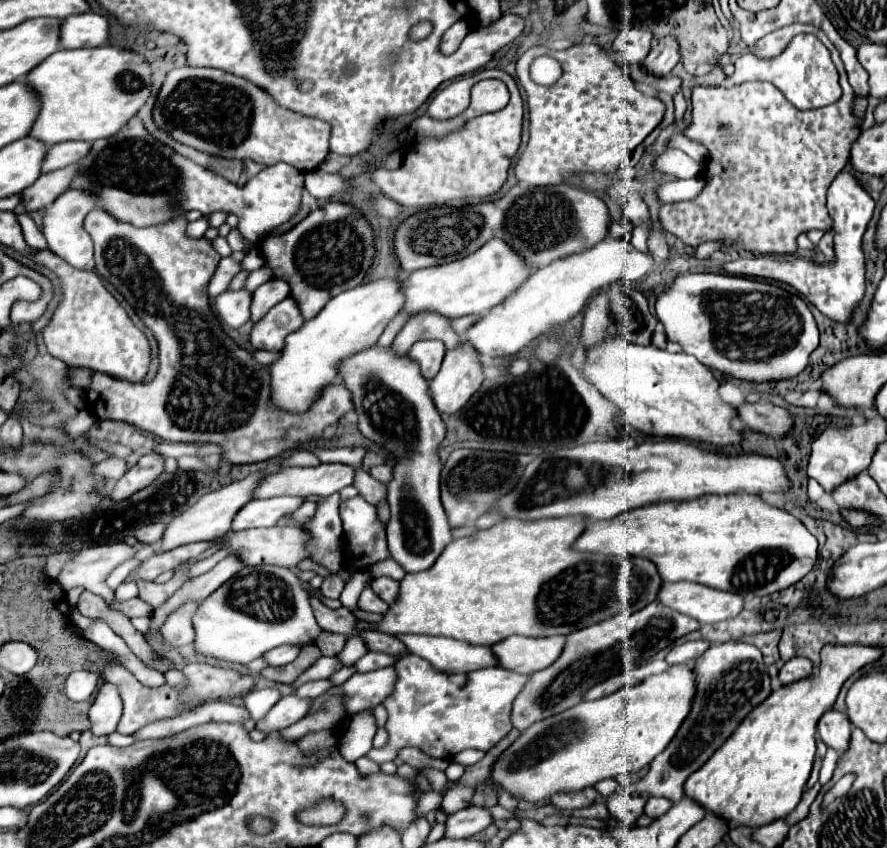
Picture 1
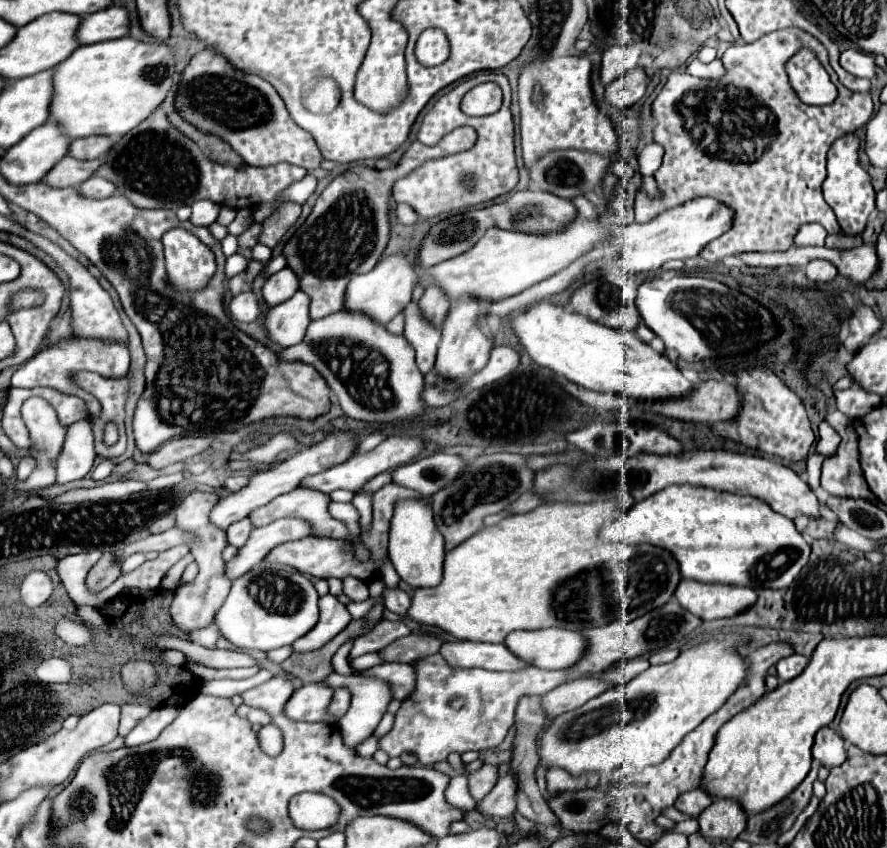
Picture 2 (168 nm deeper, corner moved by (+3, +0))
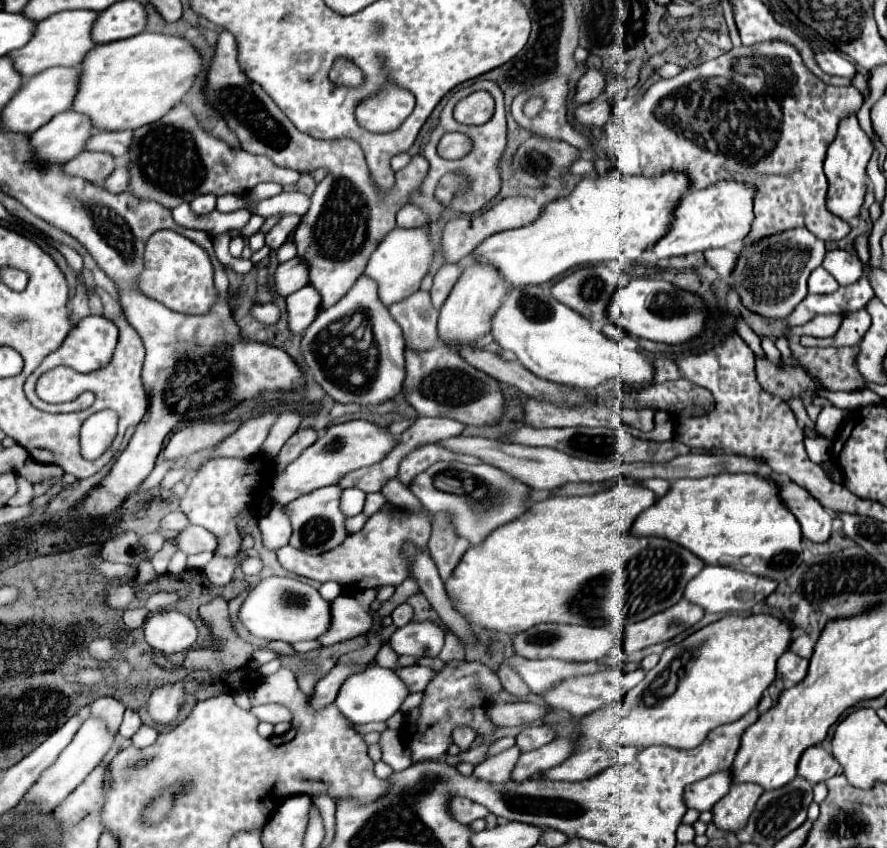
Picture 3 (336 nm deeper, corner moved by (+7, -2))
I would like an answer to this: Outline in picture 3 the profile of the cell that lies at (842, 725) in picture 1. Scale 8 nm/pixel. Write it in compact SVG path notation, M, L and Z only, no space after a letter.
M813 745L801 755L797 773L805 777L809 783L819 783L819 781L827 781L839 771L841 765L835 761L835 757L831 757L829 751L823 749L821 745Z

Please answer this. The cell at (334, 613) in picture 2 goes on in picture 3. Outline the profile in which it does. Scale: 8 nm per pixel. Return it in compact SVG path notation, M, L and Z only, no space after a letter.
M377 589L359 591L357 595L339 595L331 601L331 627L327 633L317 637L323 647L353 639L363 635L371 627L371 613L369 605L375 601Z

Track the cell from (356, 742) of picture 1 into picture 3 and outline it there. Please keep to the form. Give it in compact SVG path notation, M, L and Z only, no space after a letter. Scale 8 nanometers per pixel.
M373 665L361 673L353 673L351 677L347 677L347 681L339 689L335 705L353 723L387 721L393 713L399 711L399 707L407 695L409 695L409 691L405 689L405 683L391 669Z

